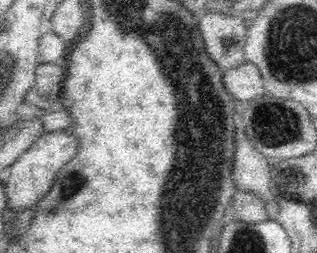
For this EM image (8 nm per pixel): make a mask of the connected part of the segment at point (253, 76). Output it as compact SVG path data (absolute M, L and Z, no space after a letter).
M248 62L238 68L224 70L222 82L228 94L236 98L240 106L257 96L266 94L260 71L257 66Z

